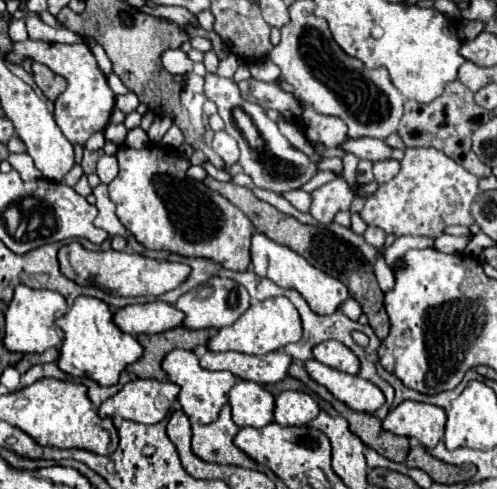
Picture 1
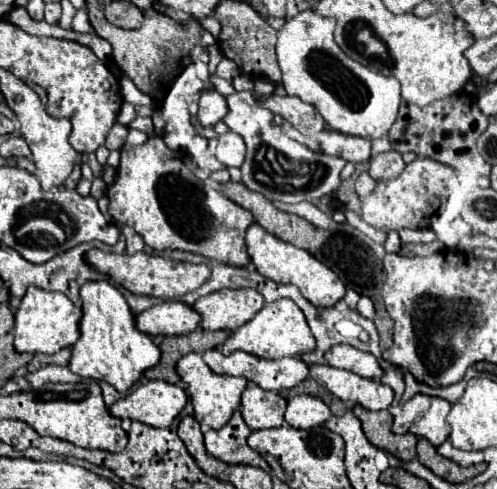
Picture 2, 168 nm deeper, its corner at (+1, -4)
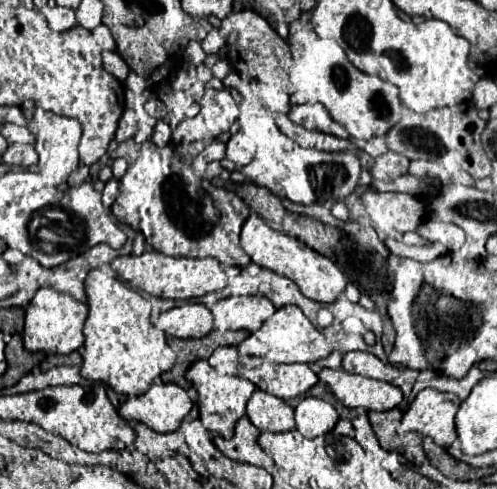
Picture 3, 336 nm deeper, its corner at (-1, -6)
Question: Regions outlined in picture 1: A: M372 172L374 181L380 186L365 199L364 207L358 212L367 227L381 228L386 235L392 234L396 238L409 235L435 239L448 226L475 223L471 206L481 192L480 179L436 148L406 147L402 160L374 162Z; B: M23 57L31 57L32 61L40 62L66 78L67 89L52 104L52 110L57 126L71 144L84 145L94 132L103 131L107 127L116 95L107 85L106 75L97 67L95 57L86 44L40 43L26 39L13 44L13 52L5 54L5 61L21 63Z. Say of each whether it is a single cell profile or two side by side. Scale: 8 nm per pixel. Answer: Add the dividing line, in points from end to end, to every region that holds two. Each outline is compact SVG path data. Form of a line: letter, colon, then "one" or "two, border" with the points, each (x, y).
A: two, border (400, 161), (397, 173), (380, 185)
B: one

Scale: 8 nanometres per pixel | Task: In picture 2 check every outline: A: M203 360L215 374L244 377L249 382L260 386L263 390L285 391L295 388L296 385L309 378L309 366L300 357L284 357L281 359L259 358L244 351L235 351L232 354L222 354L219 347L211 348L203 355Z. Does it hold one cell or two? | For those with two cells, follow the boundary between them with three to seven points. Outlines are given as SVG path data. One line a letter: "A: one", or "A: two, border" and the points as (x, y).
A: one

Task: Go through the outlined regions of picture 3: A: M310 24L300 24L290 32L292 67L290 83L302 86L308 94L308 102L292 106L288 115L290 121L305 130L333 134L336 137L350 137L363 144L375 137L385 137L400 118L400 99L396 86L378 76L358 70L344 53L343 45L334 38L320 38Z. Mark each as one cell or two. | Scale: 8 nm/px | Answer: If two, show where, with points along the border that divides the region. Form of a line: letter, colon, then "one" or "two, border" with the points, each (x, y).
A: two, border (319, 103), (325, 107), (329, 115), (343, 128), (347, 136)

